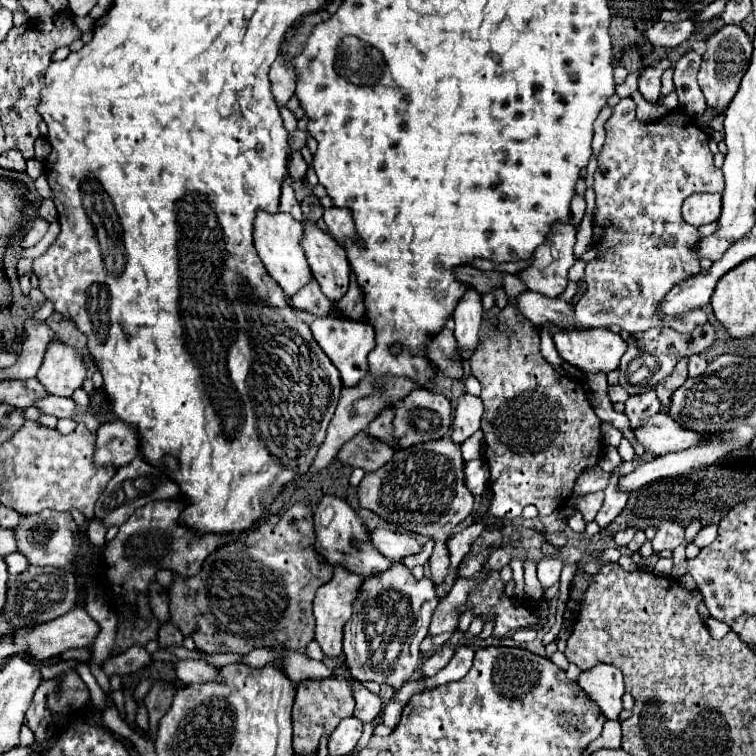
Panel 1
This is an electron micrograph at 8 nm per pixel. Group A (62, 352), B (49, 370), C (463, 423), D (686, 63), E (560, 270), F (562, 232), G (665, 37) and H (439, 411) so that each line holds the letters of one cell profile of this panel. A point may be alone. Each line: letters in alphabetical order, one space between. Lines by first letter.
A B
C
D
E F
G
H

